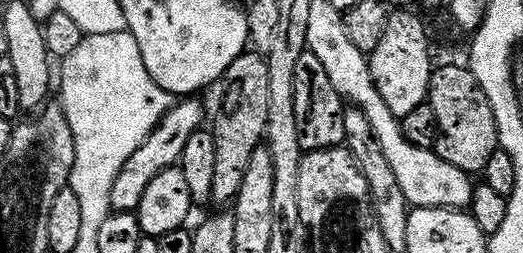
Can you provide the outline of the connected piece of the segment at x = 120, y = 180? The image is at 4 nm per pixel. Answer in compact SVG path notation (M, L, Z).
M180 98L169 107L166 115L156 123L156 128L148 139L122 162L122 170L114 177L114 183L110 186L110 206L114 212L135 212L138 202L142 200L142 193L146 190L150 178L158 174L164 168L171 168L179 161L182 154L182 146L186 146L186 138L194 134L201 127L200 119L204 116L204 108L196 101L196 98Z

